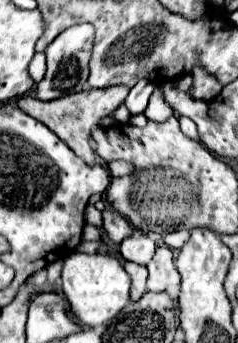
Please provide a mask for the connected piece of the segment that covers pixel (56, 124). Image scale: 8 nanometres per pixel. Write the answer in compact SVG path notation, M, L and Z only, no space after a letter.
M109 86L109 88L89 88L77 94L69 94L51 102L43 102L37 100L33 96L21 96L17 100L17 106L21 110L25 110L29 116L37 118L39 122L43 122L47 128L51 128L53 134L57 134L77 156L81 156L87 164L93 164L95 160L95 152L89 144L89 136L91 136L91 128L97 124L99 118L103 116L111 116L127 98L129 88L125 86Z

